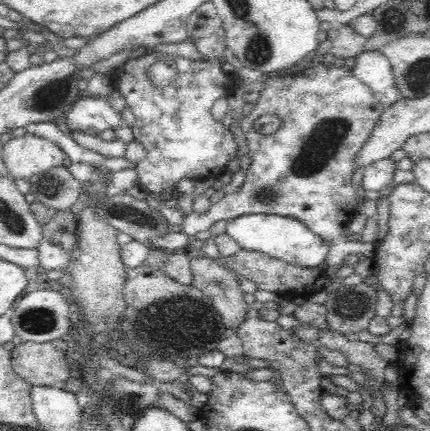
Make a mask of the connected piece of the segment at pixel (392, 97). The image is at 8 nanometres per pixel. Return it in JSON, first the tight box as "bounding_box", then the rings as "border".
{"bounding_box":[352,50,403,108],"border":[[[380,50],[365,51],[354,58],[352,71],[366,84],[385,108],[403,98],[389,62]]]}

